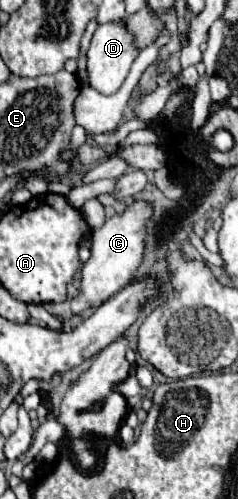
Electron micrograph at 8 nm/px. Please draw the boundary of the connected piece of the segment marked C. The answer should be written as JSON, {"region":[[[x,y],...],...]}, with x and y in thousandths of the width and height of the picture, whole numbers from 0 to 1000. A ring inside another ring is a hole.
{"region":[[[559,403],[517,427],[458,435],[424,459],[391,463],[382,519],[340,539],[340,583],[332,595],[282,599],[265,607],[197,607],[181,611],[214,631],[248,639],[298,639],[307,631],[349,627],[374,615],[416,615],[433,603],[508,583],[567,551],[567,543],[601,527],[601,507],[618,495],[618,447],[643,435],[643,411],[618,403]]]}

